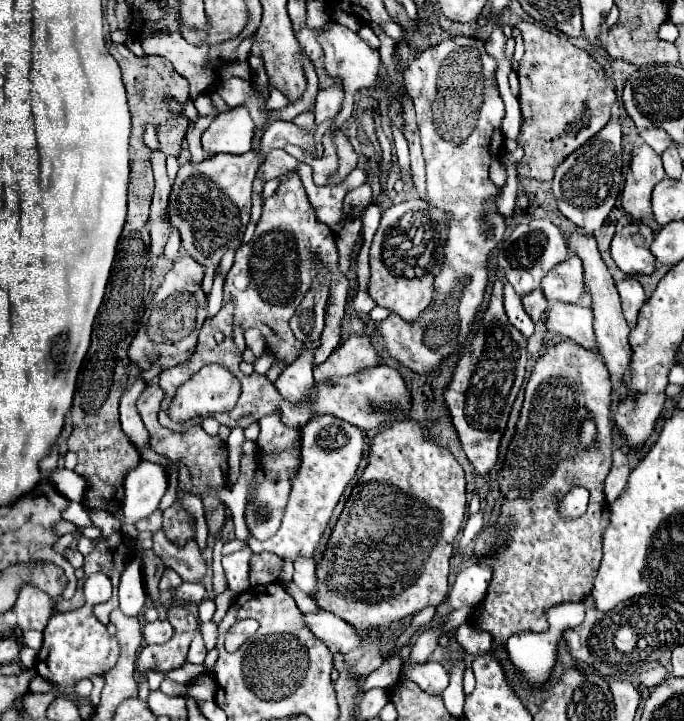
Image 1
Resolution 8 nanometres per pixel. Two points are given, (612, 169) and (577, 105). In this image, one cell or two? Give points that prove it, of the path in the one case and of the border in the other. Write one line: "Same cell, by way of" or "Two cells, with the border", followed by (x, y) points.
Two cells, with the border (563, 162), (564, 159), (568, 158), (568, 155), (571, 155), (578, 147), (584, 146), (588, 139), (596, 135), (613, 116)

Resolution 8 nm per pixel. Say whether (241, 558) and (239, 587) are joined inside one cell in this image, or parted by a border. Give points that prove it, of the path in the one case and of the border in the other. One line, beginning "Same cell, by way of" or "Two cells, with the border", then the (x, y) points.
Same cell, by way of (239, 573)

